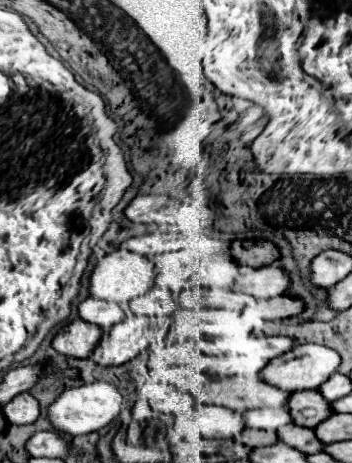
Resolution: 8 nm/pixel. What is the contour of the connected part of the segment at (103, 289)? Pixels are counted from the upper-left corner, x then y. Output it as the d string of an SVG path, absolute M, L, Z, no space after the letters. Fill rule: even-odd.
M114 250L112 254L98 258L98 264L90 274L88 292L92 298L120 304L120 302L126 302L126 300L136 298L138 294L144 294L146 290L150 290L152 278L154 278L154 266L150 266L150 260L146 256L140 256L140 254L134 254L128 250Z

